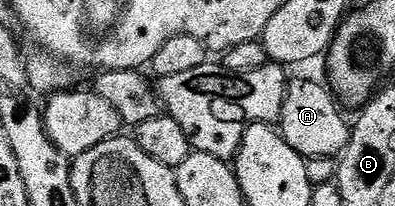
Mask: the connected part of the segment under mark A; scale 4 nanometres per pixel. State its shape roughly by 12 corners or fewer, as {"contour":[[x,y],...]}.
{"contour":[[289,80],[278,128],[303,157],[352,134],[327,84]]}

